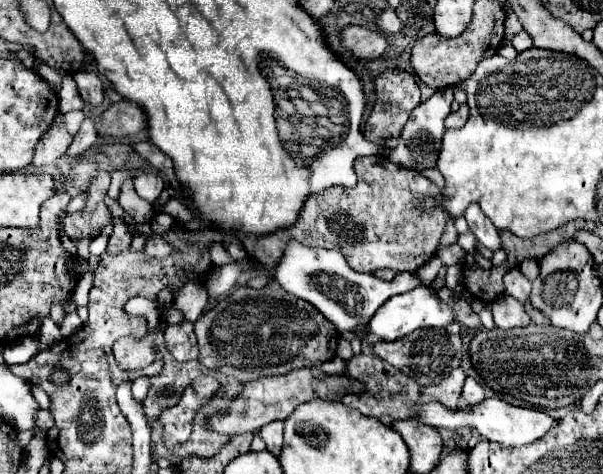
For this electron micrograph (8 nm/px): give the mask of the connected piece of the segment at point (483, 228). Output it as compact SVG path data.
M469 205L465 211L465 219L469 223L469 231L477 237L477 241L481 241L487 249L497 251L501 249L501 241L499 241L499 231L493 227L493 223L481 213L479 205Z

